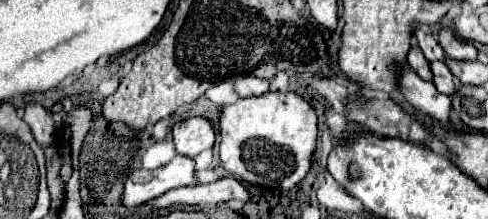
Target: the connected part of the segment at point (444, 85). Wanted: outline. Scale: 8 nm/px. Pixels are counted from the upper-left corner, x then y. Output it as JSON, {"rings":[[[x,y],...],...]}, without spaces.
{"rings":[[[433,62],[431,70],[433,70],[433,84],[435,84],[435,88],[441,94],[453,96],[453,92],[457,92],[457,84],[455,84],[455,80],[453,80],[447,64],[445,62]]]}

